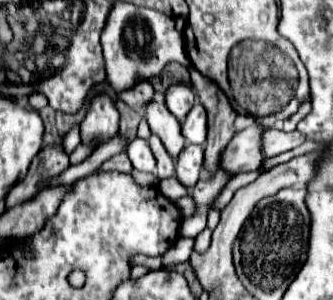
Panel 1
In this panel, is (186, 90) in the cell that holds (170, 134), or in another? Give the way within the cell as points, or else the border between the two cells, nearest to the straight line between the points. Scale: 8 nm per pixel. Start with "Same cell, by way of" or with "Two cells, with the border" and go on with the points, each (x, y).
Two cells, with the border (163, 97), (166, 102), (166, 105), (168, 106), (168, 109), (176, 116), (176, 119), (178, 119), (178, 121), (181, 124)

